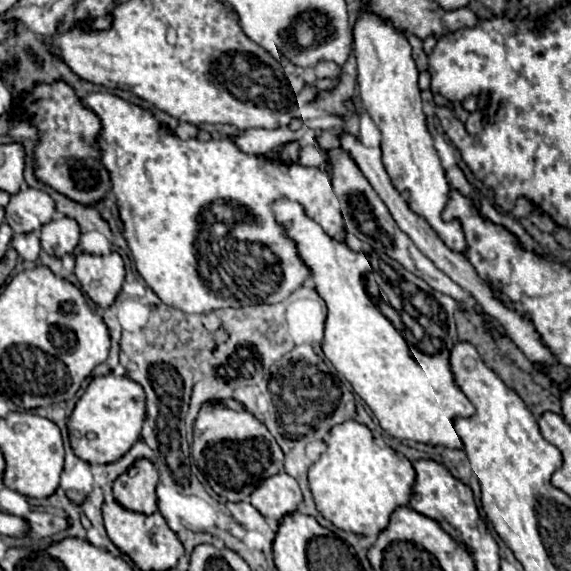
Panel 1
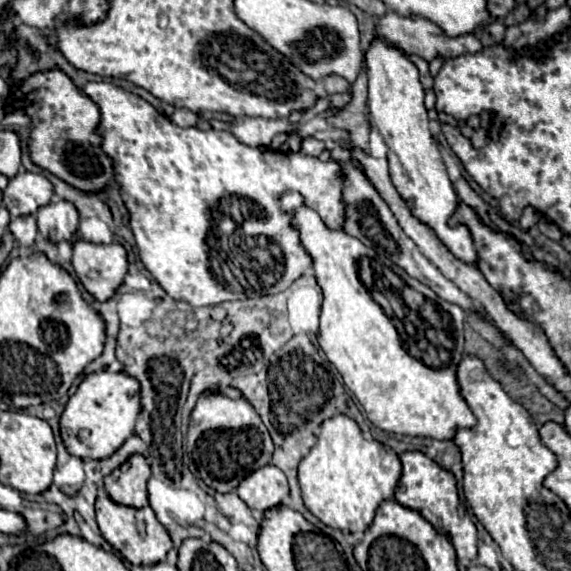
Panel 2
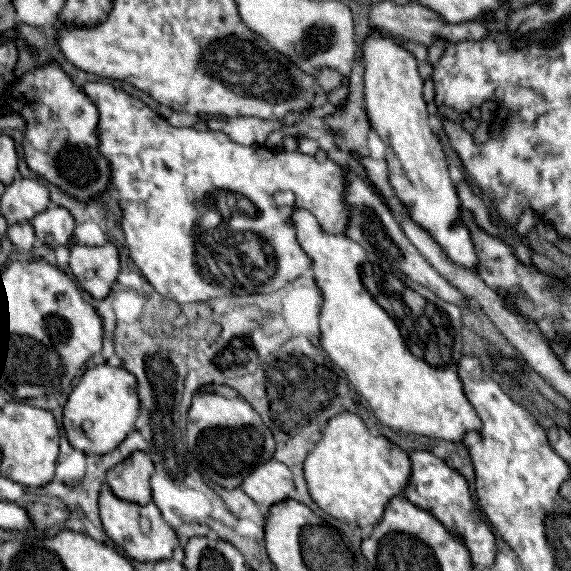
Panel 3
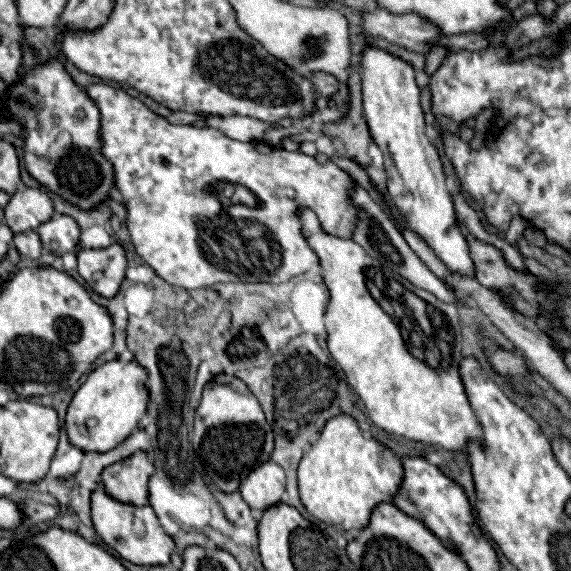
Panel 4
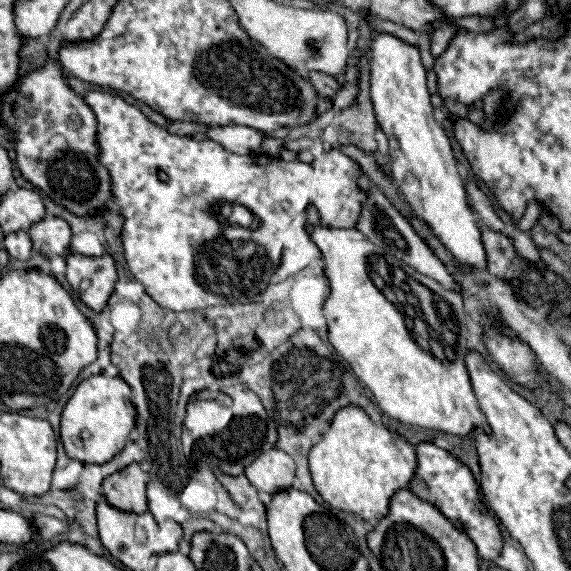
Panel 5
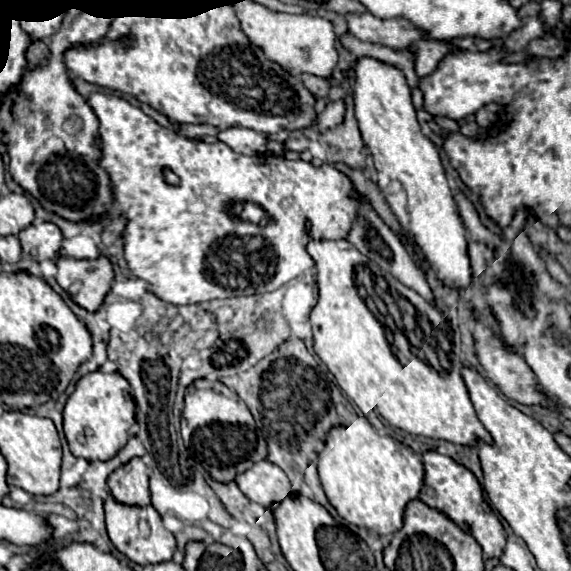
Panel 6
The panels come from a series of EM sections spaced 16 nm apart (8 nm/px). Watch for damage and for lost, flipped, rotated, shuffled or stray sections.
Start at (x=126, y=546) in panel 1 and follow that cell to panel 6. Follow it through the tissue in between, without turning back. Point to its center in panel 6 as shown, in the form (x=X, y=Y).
(x=154, y=545)

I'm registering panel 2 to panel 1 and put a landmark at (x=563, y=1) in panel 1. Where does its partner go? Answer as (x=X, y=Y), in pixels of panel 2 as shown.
(x=562, y=29)

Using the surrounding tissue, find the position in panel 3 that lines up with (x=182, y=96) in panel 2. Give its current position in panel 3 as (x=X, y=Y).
(x=181, y=100)

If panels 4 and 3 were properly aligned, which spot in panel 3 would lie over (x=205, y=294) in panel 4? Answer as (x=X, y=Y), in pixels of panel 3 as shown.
(x=196, y=309)

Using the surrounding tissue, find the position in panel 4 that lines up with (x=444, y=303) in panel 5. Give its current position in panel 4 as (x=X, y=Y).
(x=439, y=313)

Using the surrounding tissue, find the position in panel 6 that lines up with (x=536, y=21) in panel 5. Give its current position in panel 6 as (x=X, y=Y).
(x=536, y=39)

